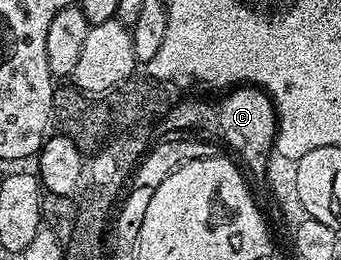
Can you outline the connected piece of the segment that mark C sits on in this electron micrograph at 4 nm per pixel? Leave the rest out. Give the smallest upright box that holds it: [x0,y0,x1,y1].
[159,86,276,183]

